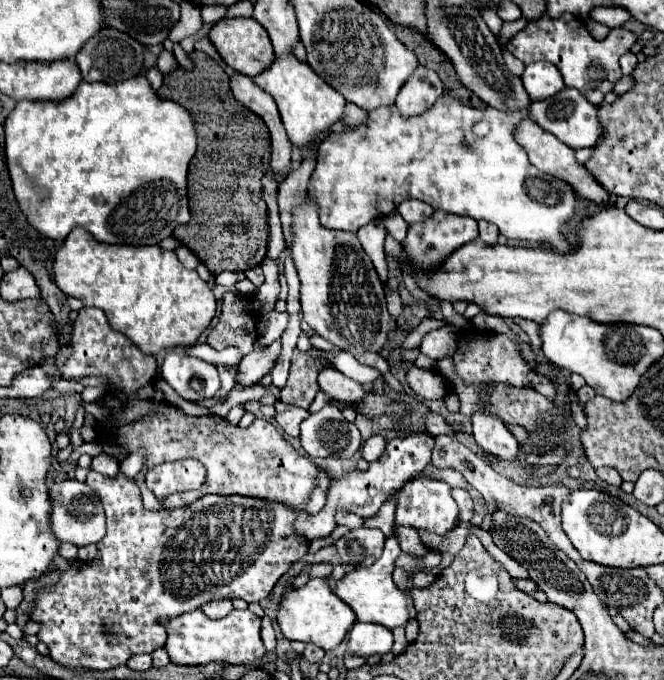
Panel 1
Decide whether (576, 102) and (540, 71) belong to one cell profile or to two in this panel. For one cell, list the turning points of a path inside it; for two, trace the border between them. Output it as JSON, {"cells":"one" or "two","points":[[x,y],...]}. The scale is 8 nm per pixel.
{"cells":"two","points":[[532,101],[546,100],[547,98],[550,98],[551,96],[558,94],[561,90],[563,90],[563,88],[566,87]]}

